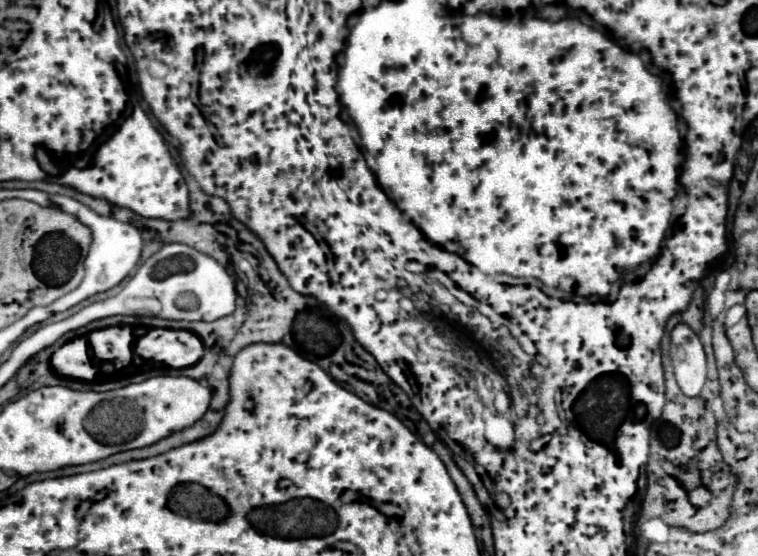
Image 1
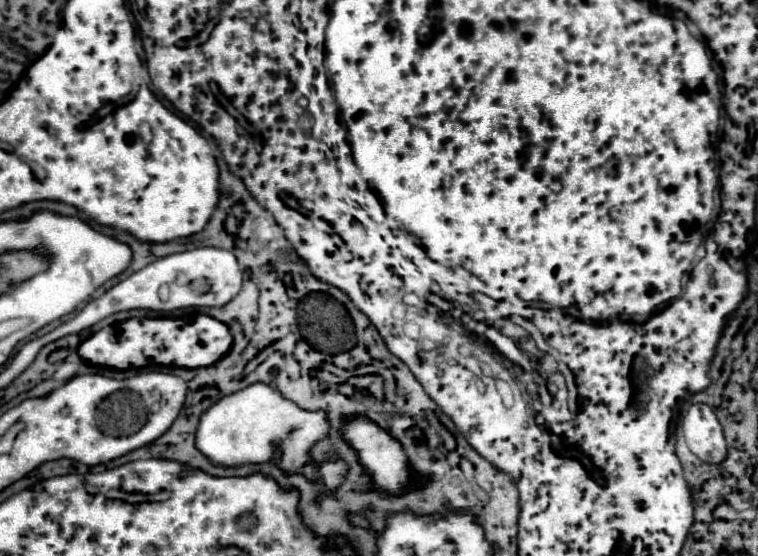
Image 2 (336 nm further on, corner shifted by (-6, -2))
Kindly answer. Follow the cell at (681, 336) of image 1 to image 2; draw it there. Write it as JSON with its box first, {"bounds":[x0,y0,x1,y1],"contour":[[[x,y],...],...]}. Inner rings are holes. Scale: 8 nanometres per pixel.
{"bounds":[684,404,728,464],"contour":[[[692,404],[684,416],[684,434],[688,448],[708,464],[726,460],[728,446],[714,410],[706,404]]]}

